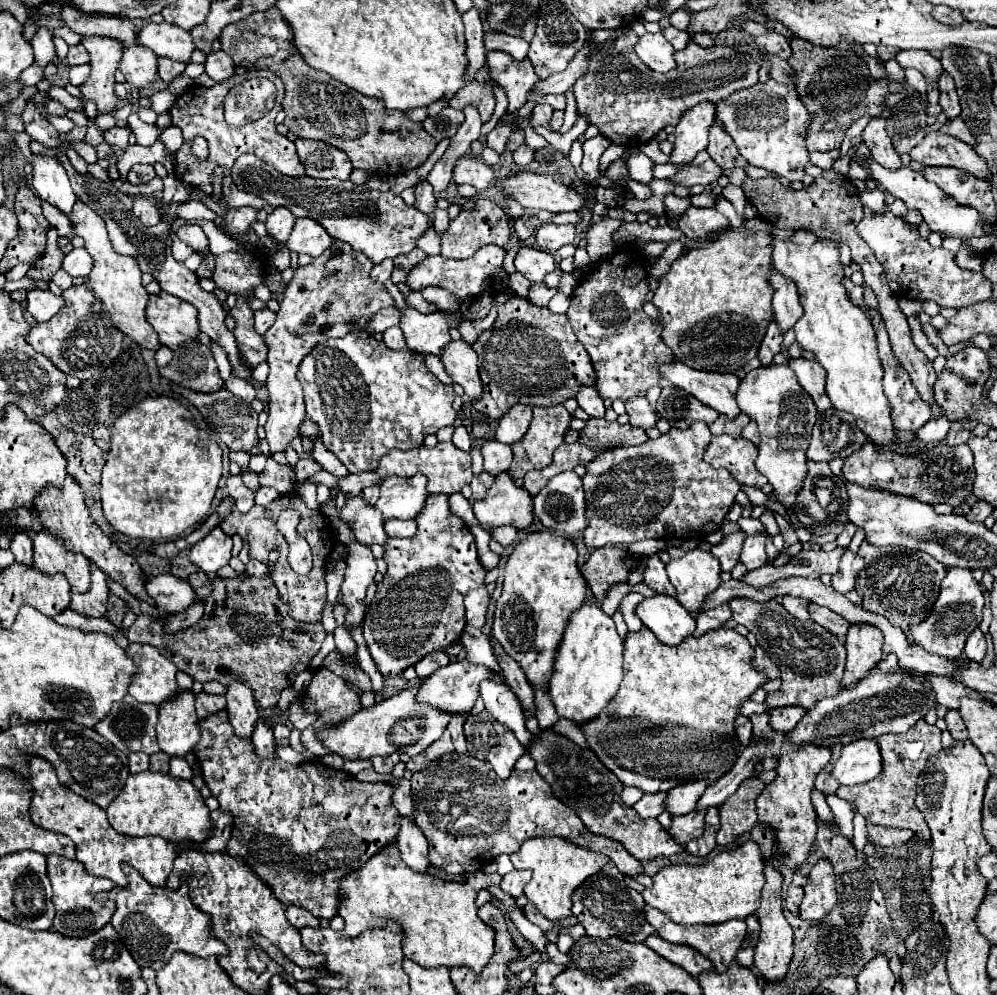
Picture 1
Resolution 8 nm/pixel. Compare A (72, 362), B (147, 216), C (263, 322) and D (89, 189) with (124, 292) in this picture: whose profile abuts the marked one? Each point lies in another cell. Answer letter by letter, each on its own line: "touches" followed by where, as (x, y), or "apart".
A: touches (105, 310)
B: apart
C: apart
D: touches (108, 235)

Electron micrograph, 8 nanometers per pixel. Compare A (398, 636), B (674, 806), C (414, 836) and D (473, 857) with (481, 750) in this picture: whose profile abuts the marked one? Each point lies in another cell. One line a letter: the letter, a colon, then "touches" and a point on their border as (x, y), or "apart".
A: apart
B: apart
C: apart
D: touches (491, 766)

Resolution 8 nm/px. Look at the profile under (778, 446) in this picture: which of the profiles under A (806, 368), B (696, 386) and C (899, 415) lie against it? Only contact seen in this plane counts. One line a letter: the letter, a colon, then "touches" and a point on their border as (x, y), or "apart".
A: touches (804, 388)
B: touches (736, 392)
C: apart

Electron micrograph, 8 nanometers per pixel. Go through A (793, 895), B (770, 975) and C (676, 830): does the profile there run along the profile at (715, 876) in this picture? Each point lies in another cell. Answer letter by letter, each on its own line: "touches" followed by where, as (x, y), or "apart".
A: apart
B: touches (762, 888)
C: apart

